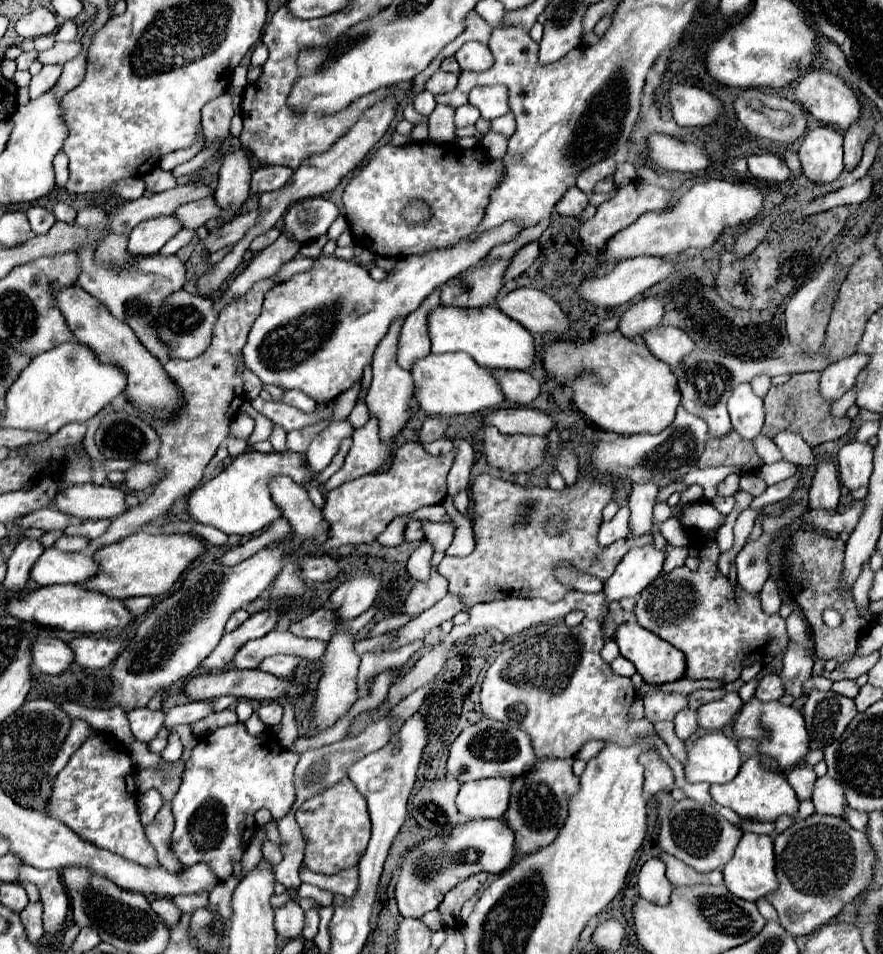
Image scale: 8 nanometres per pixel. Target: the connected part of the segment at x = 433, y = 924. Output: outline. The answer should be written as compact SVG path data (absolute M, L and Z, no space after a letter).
M432 910L432 912L428 912L424 918L424 924L430 928L430 930L442 930L444 928L444 920L442 920L442 916L440 916L440 912L438 910Z

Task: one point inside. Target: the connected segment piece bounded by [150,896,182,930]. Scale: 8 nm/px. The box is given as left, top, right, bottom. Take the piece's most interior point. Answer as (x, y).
(168, 911)

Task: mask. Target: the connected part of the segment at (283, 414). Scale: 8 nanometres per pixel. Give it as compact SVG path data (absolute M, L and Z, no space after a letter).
M262 398L252 400L252 406L260 414L264 414L268 420L272 420L278 426L282 426L286 432L292 432L292 430L298 430L298 428L304 428L304 426L310 426L314 422L330 418L334 402L320 404L316 414L306 414L306 412L300 412L298 408L294 408L294 406L284 404L284 402L266 402Z

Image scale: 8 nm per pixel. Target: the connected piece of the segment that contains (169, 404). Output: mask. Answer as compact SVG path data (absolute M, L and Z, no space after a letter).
M78 286L58 292L56 300L58 300L58 306L60 306L74 338L80 344L92 348L102 362L112 362L126 372L126 376L128 376L126 394L128 394L130 402L134 402L140 410L156 412L158 418L170 416L174 412L176 400L180 400L180 392L176 390L172 380L168 376L164 376L162 364L140 344L140 340L128 328L128 324L116 320L96 298L92 298L88 292L84 292Z

